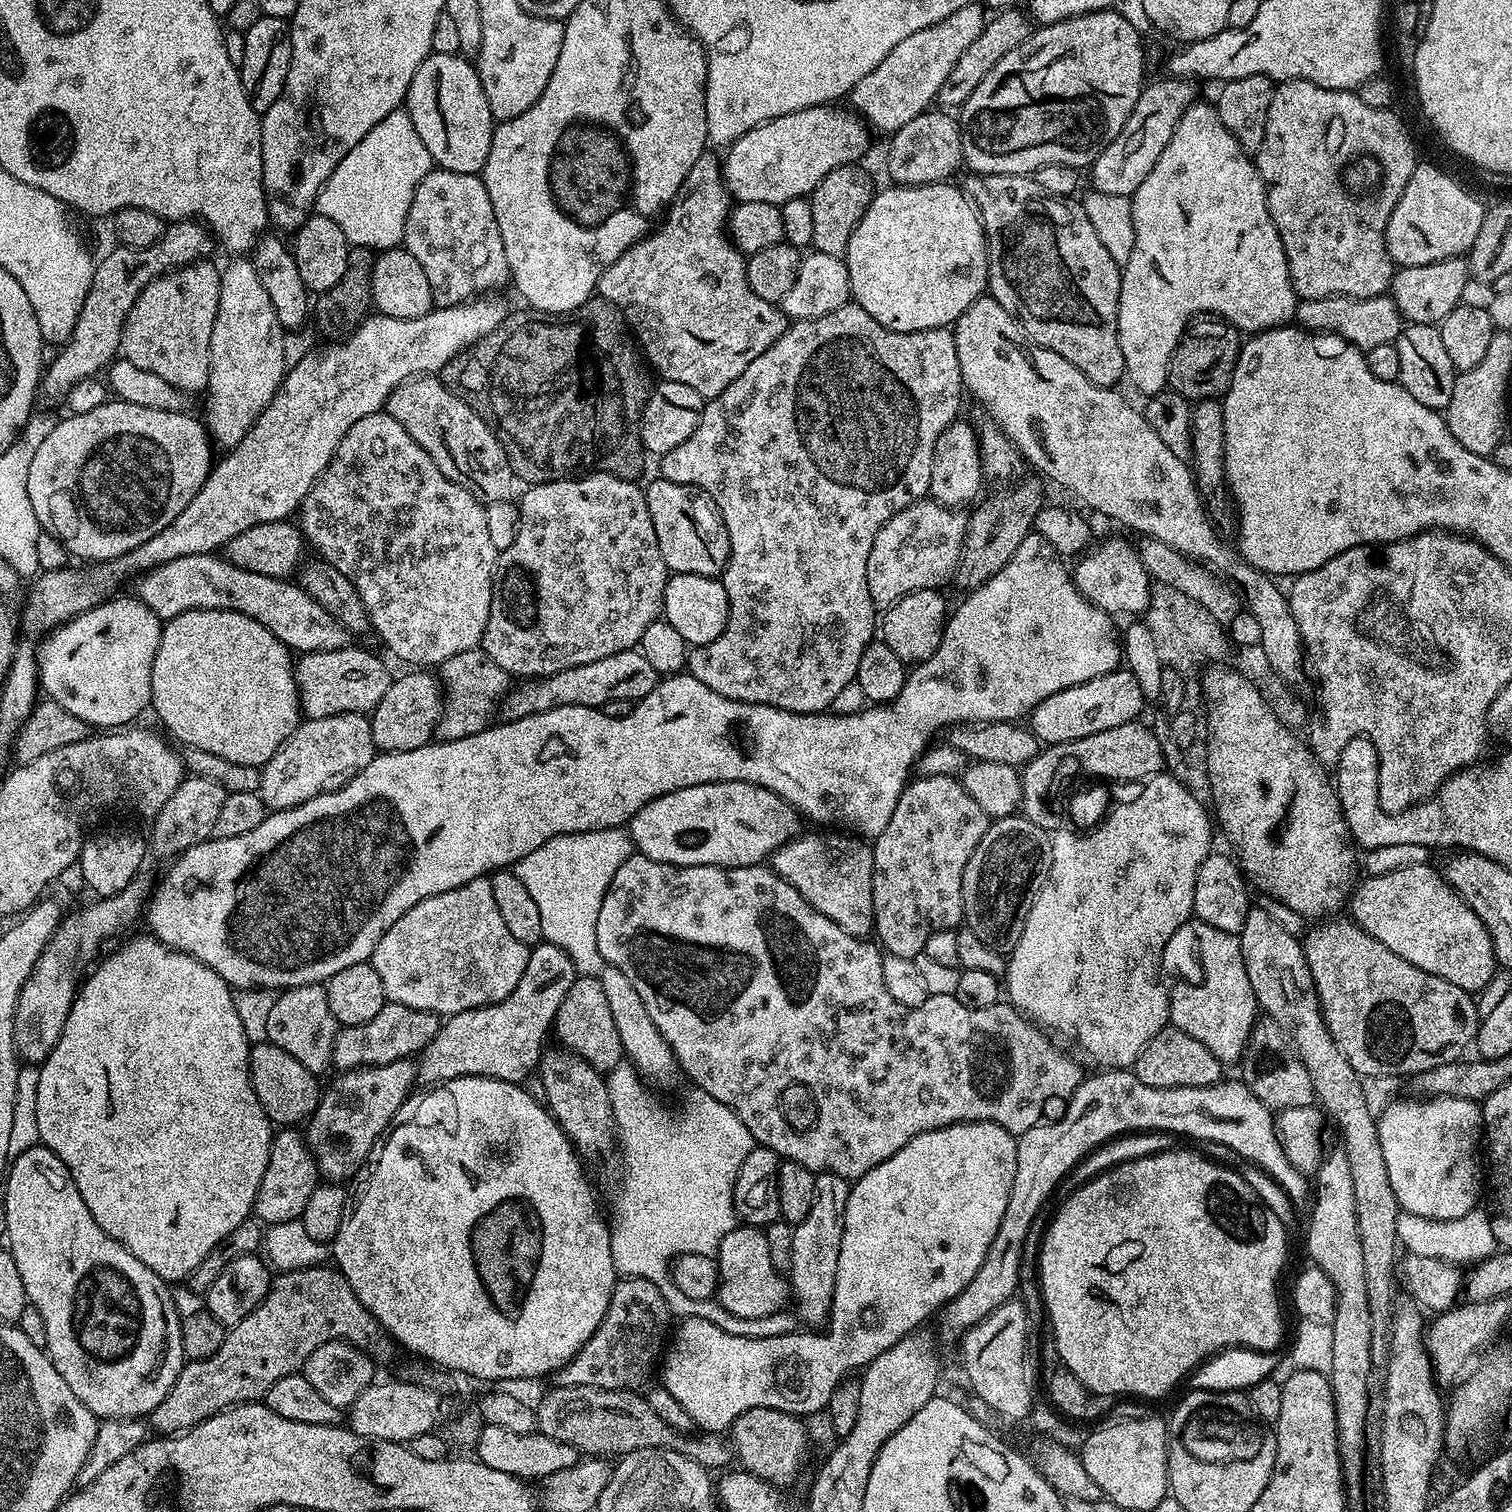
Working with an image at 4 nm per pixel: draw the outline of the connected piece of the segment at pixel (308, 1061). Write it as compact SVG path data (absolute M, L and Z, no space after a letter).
M318 983L283 989L271 1008L266 1034L267 1043L286 1050L290 1058L298 1058L298 1062L302 1062L306 1070L321 1074L320 1072L333 1067L332 1047L336 1041L337 1031L338 1025L334 1014L330 1014L327 987L323 983Z

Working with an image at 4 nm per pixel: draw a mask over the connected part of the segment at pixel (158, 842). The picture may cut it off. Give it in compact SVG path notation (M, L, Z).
M194 775L185 778L178 790L166 798L162 810L151 817L153 850L160 856L175 858L187 848L193 848L203 840L213 839L214 822L222 811L222 802L226 802L228 793L218 782L210 782L210 778Z

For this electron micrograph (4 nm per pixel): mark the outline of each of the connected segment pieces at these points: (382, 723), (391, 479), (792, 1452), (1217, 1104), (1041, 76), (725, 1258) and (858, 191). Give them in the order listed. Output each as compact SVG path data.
M408 670L405 676L397 675L382 694L382 702L370 713L374 746L380 752L418 750L433 739L442 707L442 685L428 670Z
M381 410L374 414L366 414L366 418L358 418L358 422L354 422L354 426L350 426L350 430L346 430L346 434L342 438L342 442L338 446L338 450L332 455L332 461L326 466L326 470L314 482L314 486L306 494L306 498L301 502L298 509L298 527L304 534L304 539L309 545L312 544L317 548L319 555L330 566L334 566L334 570L342 570L342 574L346 574L346 578L350 578L350 582L354 582L354 590L358 590L358 598L362 598L362 606L366 606L366 614L372 623L372 632L380 635L380 640L397 656L400 660L405 660L408 666L439 666L446 658L454 658L454 654L462 654L462 650L470 650L471 648L481 647L484 631L486 630L486 622L490 618L490 602L492 601L492 577L496 574L496 557L498 549L494 546L494 542L490 542L490 526L486 526L486 514L484 513L485 505L476 497L471 496L465 488L458 486L454 482L450 482L450 478L446 478L446 474L442 474L442 470L438 470L438 466L434 466L434 458L430 458L430 454L426 454L426 450L422 450L422 446L418 446L418 442L414 442L414 438L410 438L410 434L406 434L406 430L402 426L402 422L398 422L387 410Z
M751 1408L739 1413L730 1429L730 1443L738 1464L740 1460L739 1467L768 1484L790 1483L800 1459L808 1452L808 1436L800 1420L799 1415L773 1408Z
M1104 1070L1101 1076L1085 1075L1080 1085L1067 1097L1064 1113L1053 1124L1041 1122L1030 1130L1016 1136L1016 1169L1014 1170L1014 1186L1010 1190L1010 1198L1006 1202L1006 1214L1002 1214L1002 1226L998 1226L998 1234L994 1234L994 1242L990 1242L986 1258L974 1274L974 1278L961 1292L944 1305L939 1313L940 1336L944 1340L959 1341L965 1332L969 1332L978 1322L982 1322L998 1306L1017 1295L1016 1287L1020 1284L1020 1263L1024 1260L1024 1247L1028 1244L1028 1235L1032 1232L1032 1223L1040 1212L1040 1207L1048 1200L1048 1195L1059 1189L1064 1176L1083 1156L1106 1144L1118 1136L1126 1136L1138 1132L1171 1132L1177 1137L1192 1136L1193 1141L1209 1139L1236 1150L1244 1156L1245 1161L1260 1168L1269 1178L1280 1186L1293 1202L1307 1201L1310 1196L1310 1180L1286 1158L1276 1137L1274 1112L1265 1106L1239 1079L1225 1079L1210 1086L1194 1086L1193 1088L1155 1088L1146 1086L1136 1077L1132 1070Z
M1117 10L1087 12L1071 16L1062 22L1037 27L982 82L978 90L959 109L964 164L973 173L1035 174L1042 166L1061 164L1077 170L1087 169L1118 138L1134 102L1145 83L1144 44L1140 32Z
M737 1226L733 1232L726 1234L726 1238L722 1238L720 1243L718 1263L720 1266L718 1301L730 1314L738 1315L739 1318L763 1318L781 1311L787 1305L784 1303L789 1303L789 1281L770 1262L769 1247L766 1246L766 1238L759 1227Z
M859 163L844 164L840 168L830 170L822 182L810 194L814 210L814 238L811 247L822 254L834 254L843 257L848 251L850 234L860 224L862 214L870 206L874 195L872 176Z

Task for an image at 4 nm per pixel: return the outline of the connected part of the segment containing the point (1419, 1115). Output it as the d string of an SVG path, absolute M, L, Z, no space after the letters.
M1453 1096L1412 1099L1416 1100L1400 1100L1378 1116L1376 1129L1382 1142L1382 1158L1386 1160L1390 1186L1394 1188L1403 1211L1418 1214L1427 1220L1465 1219L1480 1200L1480 1168L1476 1165L1476 1147L1482 1144L1484 1113L1481 1105L1475 1100Z

